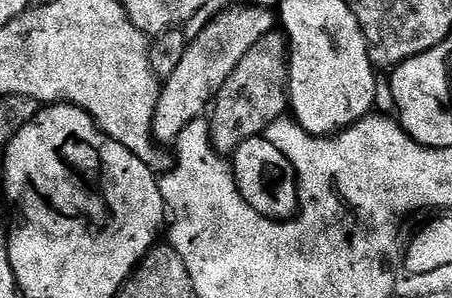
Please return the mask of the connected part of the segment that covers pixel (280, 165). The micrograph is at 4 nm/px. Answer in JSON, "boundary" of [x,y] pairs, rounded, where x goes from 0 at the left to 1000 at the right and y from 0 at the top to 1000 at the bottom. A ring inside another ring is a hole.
{"boundary":[[[571,460],[538,473],[538,487],[529,487],[529,500],[511,523],[511,557],[520,621],[529,648],[538,648],[538,674],[546,674],[546,688],[555,688],[564,715],[573,715],[586,735],[615,742],[644,735],[657,718],[657,584],[644,540],[635,540],[635,527],[626,527],[626,513],[608,500],[595,463]]]}

